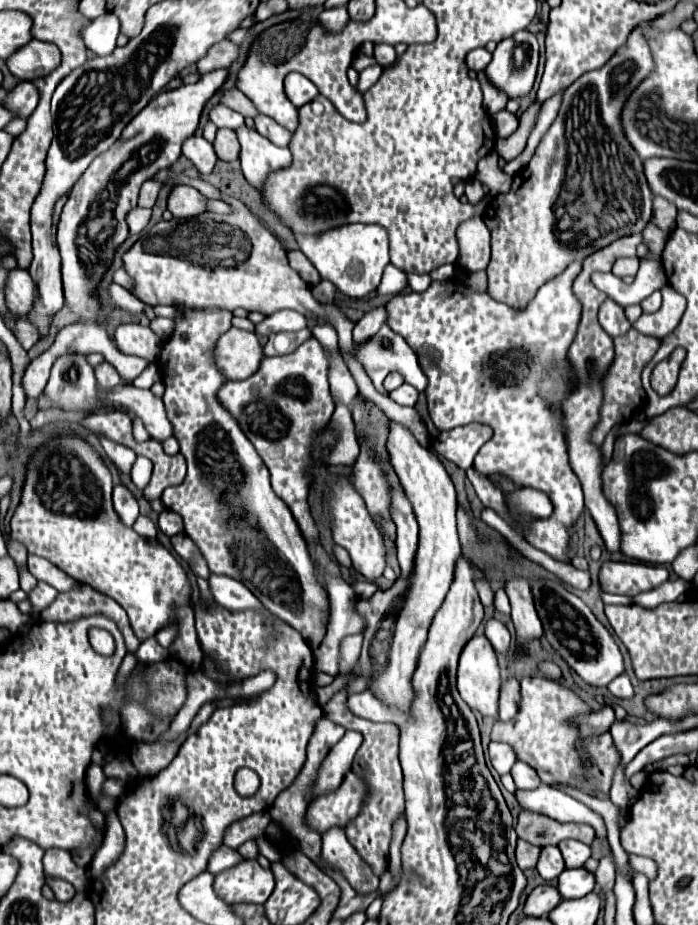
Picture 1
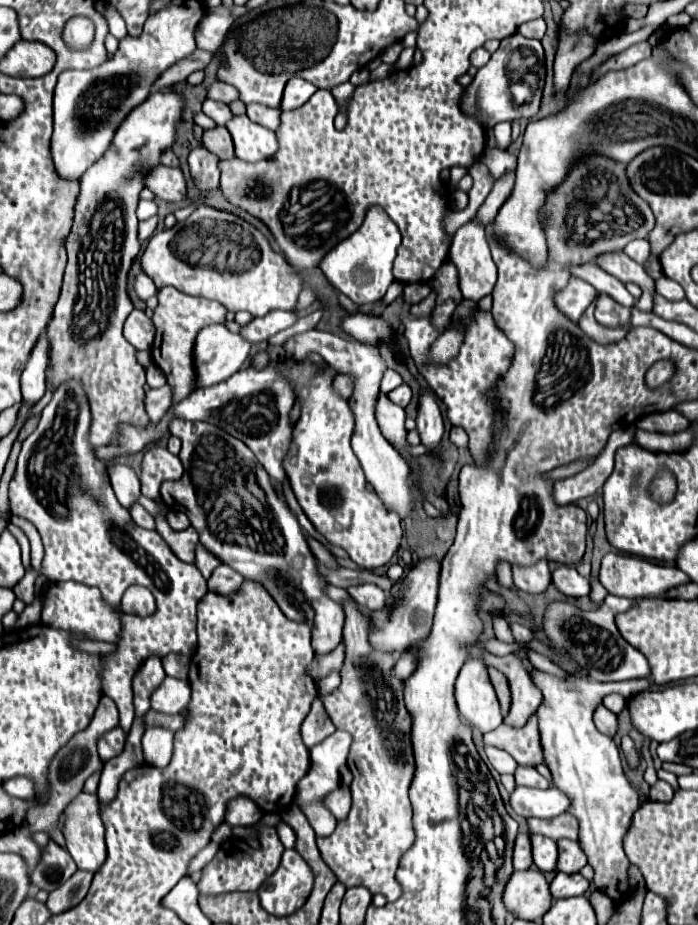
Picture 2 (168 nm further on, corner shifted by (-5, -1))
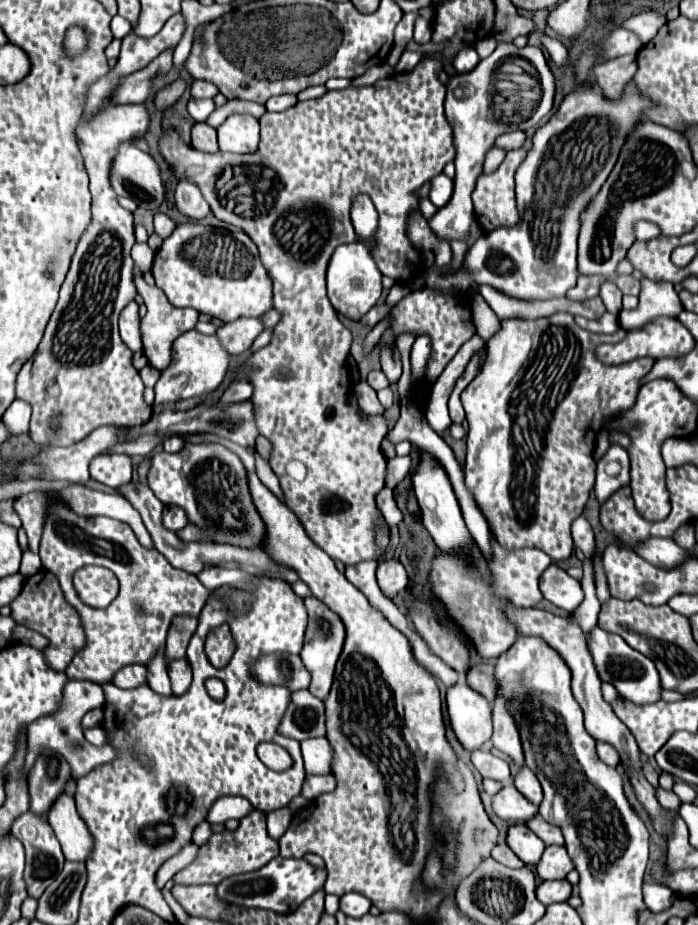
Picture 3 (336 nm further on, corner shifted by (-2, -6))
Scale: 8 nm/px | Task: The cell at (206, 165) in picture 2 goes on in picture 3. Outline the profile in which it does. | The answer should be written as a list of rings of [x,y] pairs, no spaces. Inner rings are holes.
[[[180,180],[176,186],[176,206],[192,220],[202,220],[210,214],[210,206],[204,200],[200,188],[190,180]]]

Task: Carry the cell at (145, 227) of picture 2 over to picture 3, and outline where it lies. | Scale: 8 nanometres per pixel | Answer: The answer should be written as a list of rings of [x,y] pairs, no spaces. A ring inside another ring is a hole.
[[[142,242],[142,244],[134,244],[132,248],[132,258],[136,262],[136,266],[142,270],[142,272],[148,272],[152,268],[152,258],[154,258],[154,250]]]

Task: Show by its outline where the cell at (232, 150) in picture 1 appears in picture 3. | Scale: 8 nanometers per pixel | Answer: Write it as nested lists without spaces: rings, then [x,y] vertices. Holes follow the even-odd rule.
[[[194,124],[192,126],[192,146],[200,152],[218,152],[218,138],[216,130],[208,124]]]

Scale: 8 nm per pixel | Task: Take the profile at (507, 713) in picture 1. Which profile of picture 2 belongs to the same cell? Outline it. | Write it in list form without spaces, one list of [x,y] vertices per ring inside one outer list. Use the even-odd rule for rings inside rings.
[[[489,667],[489,679],[491,679],[491,683],[493,683],[493,687],[495,687],[495,693],[497,693],[497,699],[499,699],[499,703],[501,703],[501,713],[507,715],[509,705],[511,705],[509,683],[507,683],[505,675],[499,673],[499,671],[495,671],[493,667]]]

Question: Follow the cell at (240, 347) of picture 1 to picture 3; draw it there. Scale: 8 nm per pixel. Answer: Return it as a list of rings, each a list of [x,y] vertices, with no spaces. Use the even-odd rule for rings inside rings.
[[[188,330],[172,346],[172,364],[166,370],[162,370],[162,376],[154,386],[156,392],[154,404],[158,406],[186,398],[204,398],[224,382],[228,368],[230,368],[230,354],[216,336],[206,336],[200,334],[198,330]]]

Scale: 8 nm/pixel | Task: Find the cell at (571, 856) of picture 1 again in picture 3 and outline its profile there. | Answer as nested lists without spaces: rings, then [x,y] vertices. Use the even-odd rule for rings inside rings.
[[[548,846],[540,864],[536,866],[536,874],[542,880],[562,880],[572,870],[574,870],[574,862],[570,860],[564,846]]]

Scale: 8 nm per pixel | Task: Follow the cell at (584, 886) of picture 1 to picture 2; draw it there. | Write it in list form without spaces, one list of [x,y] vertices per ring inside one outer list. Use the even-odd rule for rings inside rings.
[[[557,873],[555,879],[549,883],[549,891],[553,895],[553,899],[567,899],[567,897],[577,897],[577,895],[585,895],[585,891],[589,889],[589,881],[581,875],[581,873]]]

